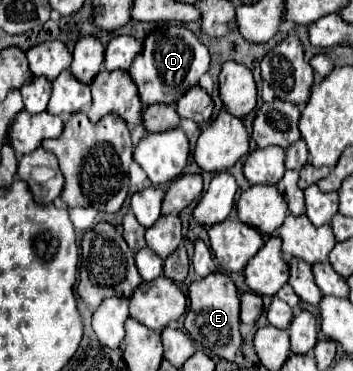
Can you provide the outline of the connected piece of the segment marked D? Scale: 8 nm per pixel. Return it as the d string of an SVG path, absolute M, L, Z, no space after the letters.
M163 26L145 38L143 52L131 64L131 78L139 88L139 98L145 106L177 102L187 88L195 86L209 70L209 52L197 40L197 36L183 26Z

